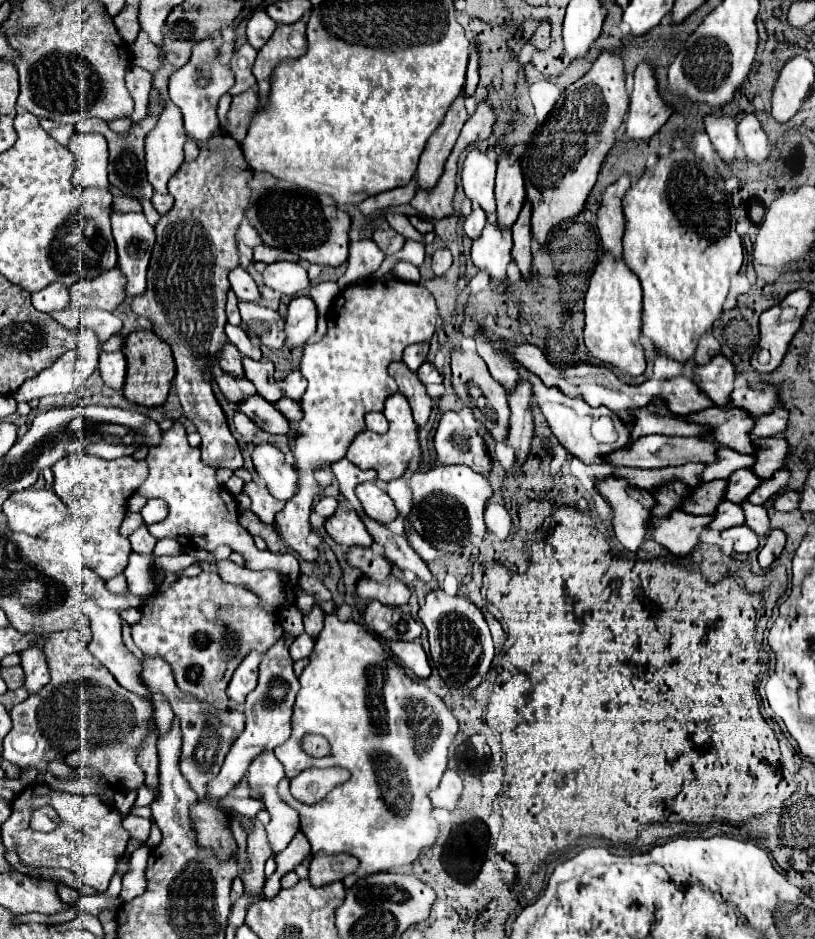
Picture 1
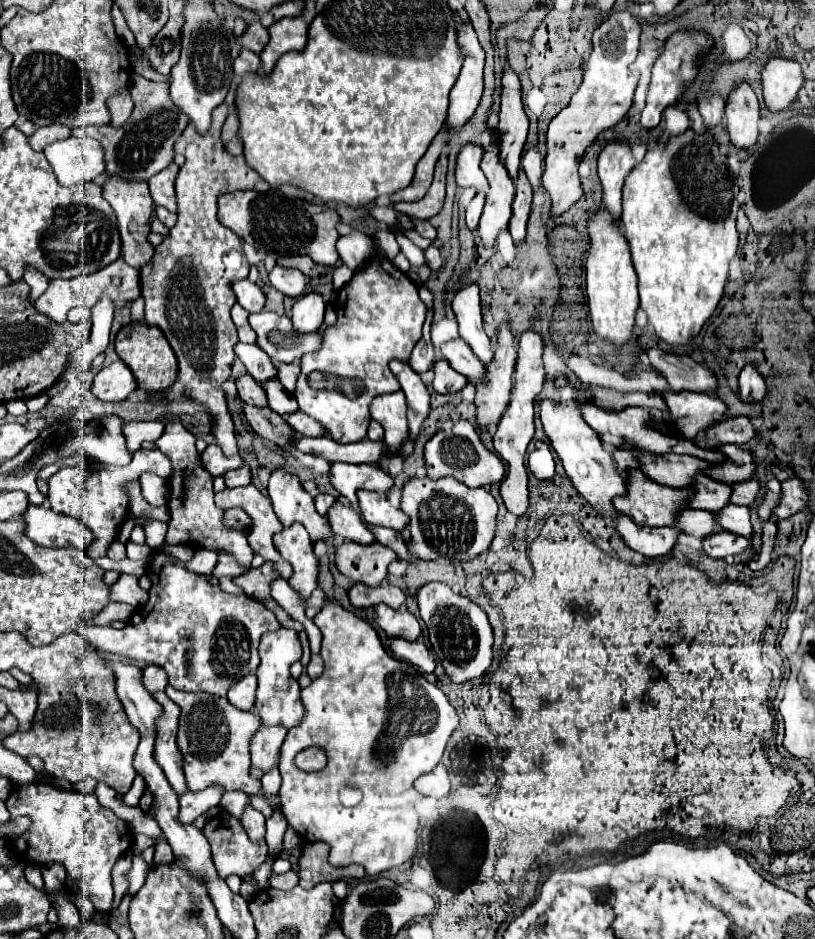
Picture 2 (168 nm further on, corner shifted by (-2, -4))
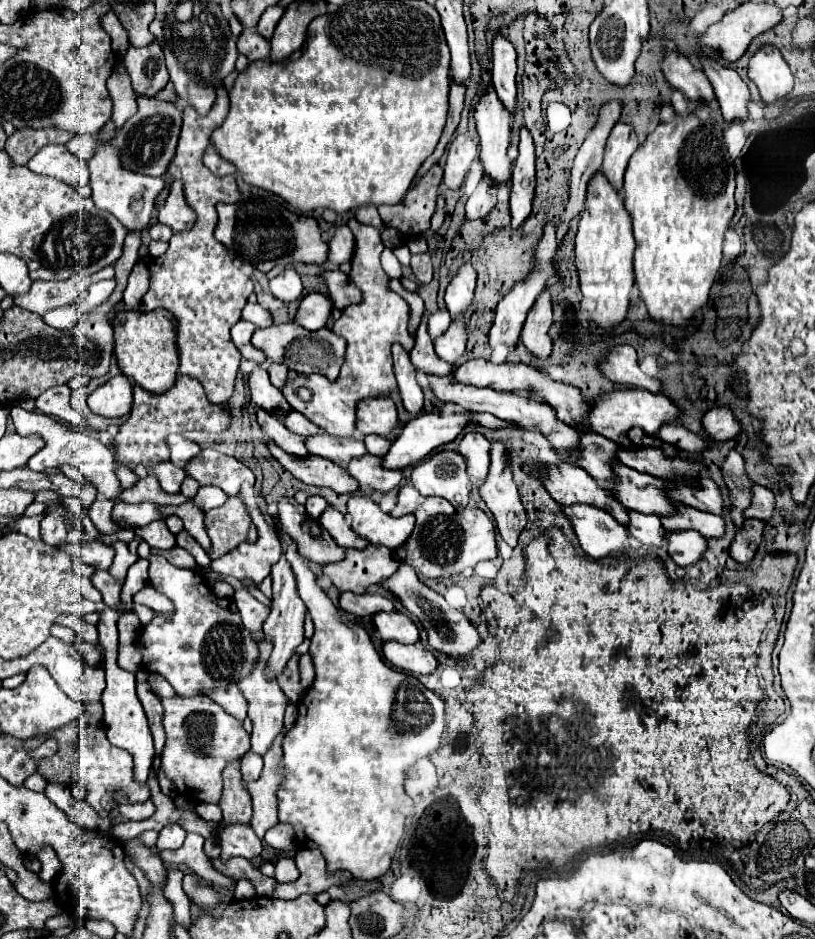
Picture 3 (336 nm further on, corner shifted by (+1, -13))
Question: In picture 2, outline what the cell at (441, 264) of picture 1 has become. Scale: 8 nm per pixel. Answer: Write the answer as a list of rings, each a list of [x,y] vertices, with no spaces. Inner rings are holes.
[[[429,246],[425,250],[425,264],[431,268],[431,270],[439,270],[443,266],[443,260],[441,260],[441,254],[435,246]]]

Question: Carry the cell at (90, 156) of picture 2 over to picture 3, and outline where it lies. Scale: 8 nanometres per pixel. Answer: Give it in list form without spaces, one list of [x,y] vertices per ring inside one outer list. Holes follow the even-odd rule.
[[[66,145],[42,147],[28,161],[28,169],[38,175],[46,175],[46,177],[54,177],[58,181],[64,181],[70,187],[88,183],[88,165],[82,159],[74,157],[66,149]]]

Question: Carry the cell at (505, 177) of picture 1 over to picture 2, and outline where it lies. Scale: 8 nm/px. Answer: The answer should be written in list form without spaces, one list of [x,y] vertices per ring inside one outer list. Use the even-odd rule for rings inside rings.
[[[509,62],[503,68],[501,78],[501,112],[499,112],[499,132],[501,132],[501,162],[509,170],[511,178],[517,180],[519,158],[527,138],[529,118],[523,110],[521,82],[511,70]]]

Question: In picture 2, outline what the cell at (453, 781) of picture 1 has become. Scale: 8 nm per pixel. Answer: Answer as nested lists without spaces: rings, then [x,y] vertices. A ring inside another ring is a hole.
[[[441,762],[439,766],[435,766],[435,770],[431,774],[419,776],[415,788],[423,794],[423,796],[433,796],[433,798],[445,798],[449,794],[449,772],[445,768],[445,764]]]

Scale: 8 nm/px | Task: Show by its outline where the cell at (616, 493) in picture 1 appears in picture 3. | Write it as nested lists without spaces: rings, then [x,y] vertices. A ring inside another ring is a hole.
[[[428,377],[430,383],[434,385],[434,393],[440,401],[444,403],[454,403],[464,407],[466,411],[476,411],[476,413],[492,413],[498,419],[510,421],[510,423],[518,423],[528,431],[536,431],[542,433],[548,443],[554,449],[566,449],[568,455],[572,457],[582,457],[578,445],[580,445],[580,433],[576,429],[570,429],[566,423],[562,423],[556,417],[556,411],[550,409],[548,403],[542,403],[534,397],[524,397],[518,393],[506,393],[506,391],[494,391],[494,389],[480,389],[480,387],[472,387],[472,385],[462,385],[462,383],[454,383],[450,381],[450,377]]]

